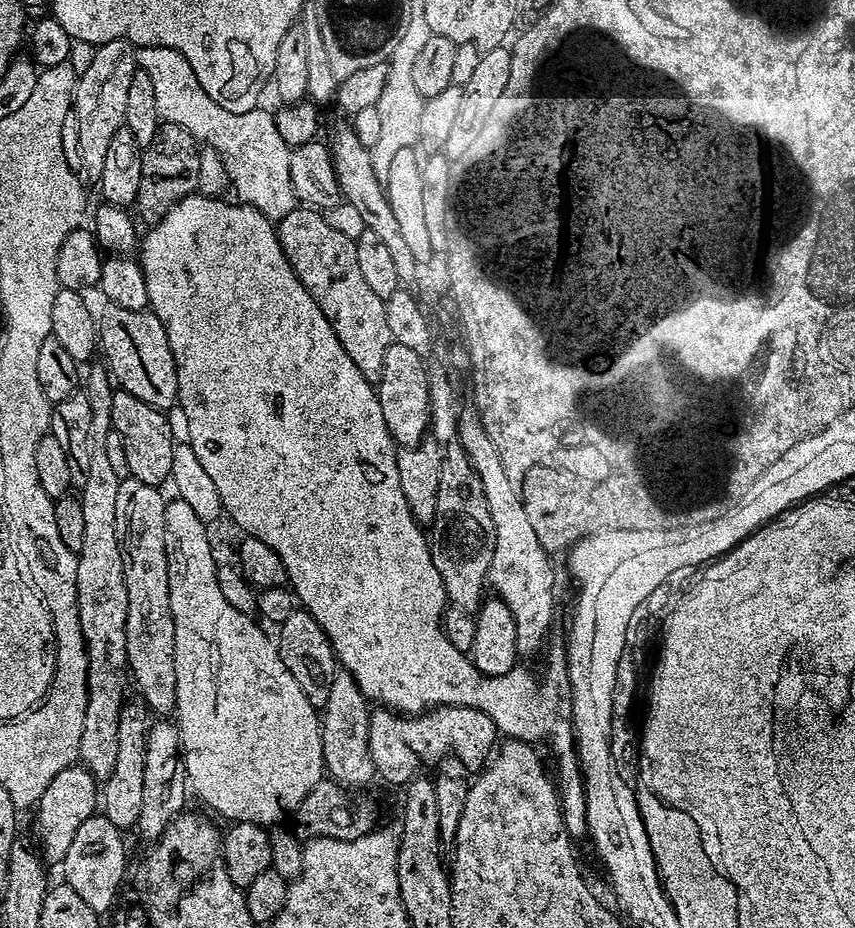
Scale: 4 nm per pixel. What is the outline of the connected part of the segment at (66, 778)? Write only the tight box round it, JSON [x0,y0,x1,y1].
[35,766,98,861]

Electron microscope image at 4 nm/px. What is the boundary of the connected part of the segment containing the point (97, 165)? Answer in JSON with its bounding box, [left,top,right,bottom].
[71,40,138,178]

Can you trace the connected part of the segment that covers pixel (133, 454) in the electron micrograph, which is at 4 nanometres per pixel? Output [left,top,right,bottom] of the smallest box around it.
[112,390,177,485]

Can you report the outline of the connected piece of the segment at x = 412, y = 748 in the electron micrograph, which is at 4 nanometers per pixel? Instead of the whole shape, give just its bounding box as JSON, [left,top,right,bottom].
[368,704,498,785]

